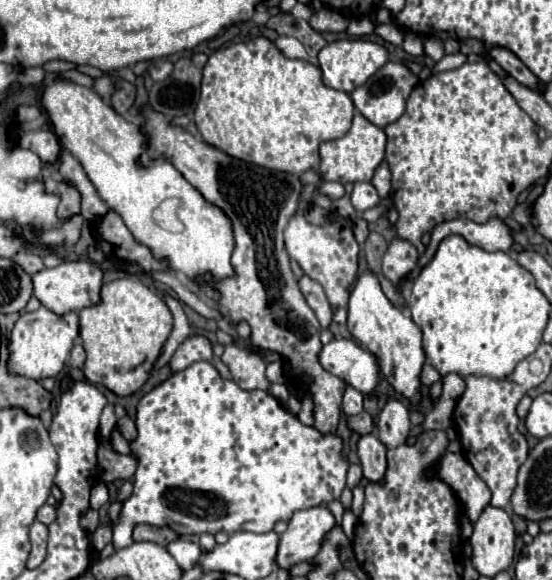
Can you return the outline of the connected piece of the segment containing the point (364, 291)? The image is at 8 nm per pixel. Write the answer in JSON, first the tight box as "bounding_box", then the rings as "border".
{"bounding_box":[347,271,425,409],"border":[[[363,271],[351,289],[349,307],[347,307],[347,327],[349,333],[379,359],[383,377],[393,385],[397,393],[401,393],[409,401],[409,409],[415,409],[421,399],[419,373],[425,363],[425,355],[421,347],[421,331],[409,315],[401,313],[401,309],[397,309],[385,297],[379,285],[379,277],[373,271]]]}

